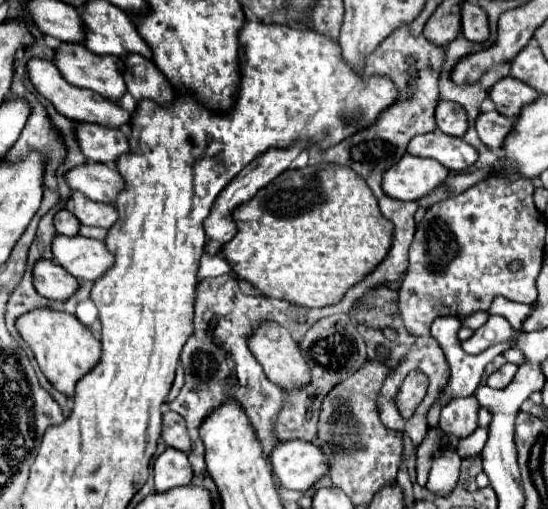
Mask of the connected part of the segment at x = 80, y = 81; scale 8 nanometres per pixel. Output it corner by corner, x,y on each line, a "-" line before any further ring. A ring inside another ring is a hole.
62,43
56,51
54,51
54,65
58,67
58,71
62,73
62,77
76,85
76,87
86,87
86,89
92,89
94,93
106,97
106,99
120,99
126,91
126,85
124,85
124,79
122,79
122,71
124,71
124,65
122,65
122,59
116,57
116,55
96,55
96,53
90,53
82,43

